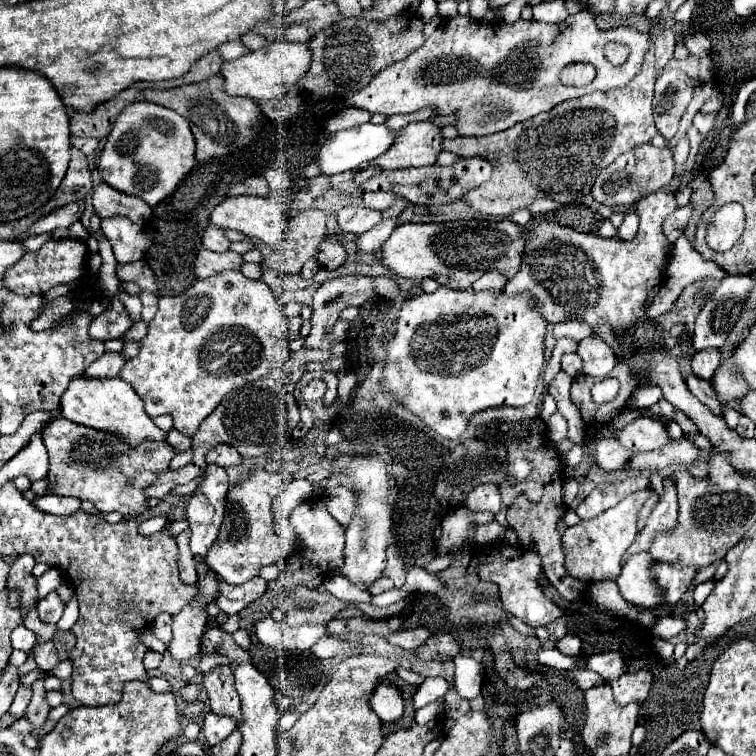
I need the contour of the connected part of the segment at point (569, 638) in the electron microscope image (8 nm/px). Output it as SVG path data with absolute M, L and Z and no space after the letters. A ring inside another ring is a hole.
M566 634L562 640L556 642L556 648L566 656L578 656L580 654L580 640L574 634Z

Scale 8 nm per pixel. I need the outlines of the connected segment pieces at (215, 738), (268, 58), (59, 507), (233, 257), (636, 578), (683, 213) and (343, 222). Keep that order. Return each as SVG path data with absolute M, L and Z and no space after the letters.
M208 712L204 718L204 736L208 746L216 746L234 730L236 730L236 720L232 720L230 716Z
M272 42L262 46L248 56L240 56L240 60L230 60L222 64L222 80L228 96L248 96L252 100L272 100L280 98L286 90L290 90L308 70L310 50L306 44L294 42Z
M38 496L32 500L32 506L40 508L42 512L48 512L48 514L68 516L80 508L80 500L64 498L64 496Z
M198 248L196 258L192 262L192 270L196 278L208 278L222 270L240 270L242 256L236 252L212 252L206 248Z
M640 552L634 554L624 566L622 572L616 580L620 594L624 596L624 600L640 606L640 608L656 608L660 606L662 594L658 584L650 578L648 568L652 566L652 558L648 552Z
M684 206L684 208L678 208L676 212L672 212L672 216L668 216L668 220L664 220L664 236L670 240L670 242L676 242L680 238L680 234L684 232L688 220L692 216L692 206Z
M346 206L338 212L338 224L344 232L362 234L382 220L382 212L366 206Z

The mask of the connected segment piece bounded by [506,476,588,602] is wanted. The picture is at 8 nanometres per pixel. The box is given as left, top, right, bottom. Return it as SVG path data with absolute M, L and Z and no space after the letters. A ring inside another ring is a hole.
M556 476L554 482L550 486L546 486L544 498L540 500L540 504L532 504L528 498L516 498L516 502L508 508L508 526L516 530L516 534L520 536L520 544L524 548L534 550L540 558L542 558L542 566L544 566L544 574L550 580L550 584L560 592L562 598L574 602L574 586L578 586L580 592L584 592L588 588L586 582L570 576L566 572L566 552L564 552L564 544L562 544L562 534L558 530L558 520L562 520L562 516L568 512L568 506L562 500L562 492L560 492L560 480L562 476Z

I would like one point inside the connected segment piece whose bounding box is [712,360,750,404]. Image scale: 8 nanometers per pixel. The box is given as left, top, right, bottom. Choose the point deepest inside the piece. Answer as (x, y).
(729, 386)

